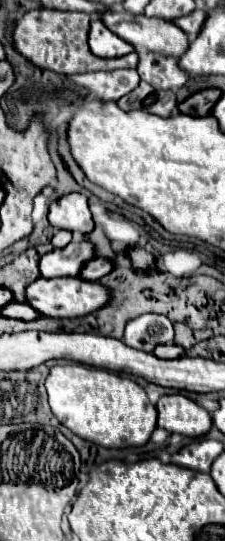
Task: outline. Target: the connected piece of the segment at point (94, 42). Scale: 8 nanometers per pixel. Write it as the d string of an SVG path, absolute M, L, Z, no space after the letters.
M99 19L91 23L89 47L101 59L113 59L113 57L123 57L127 53L133 53L133 45L123 41L115 33L111 33Z

